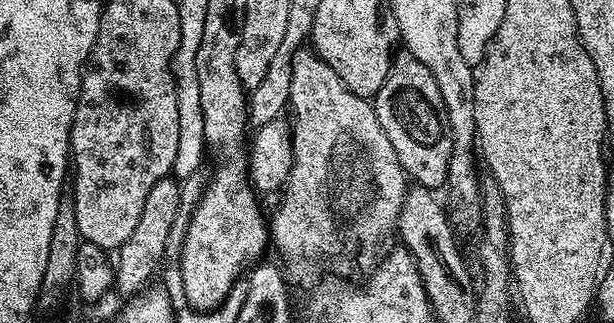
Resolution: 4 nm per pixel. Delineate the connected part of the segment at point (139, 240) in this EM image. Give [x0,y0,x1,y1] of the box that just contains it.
[114,177,180,297]

